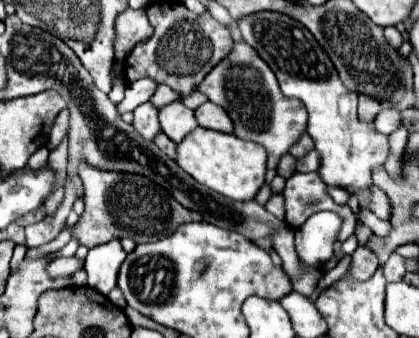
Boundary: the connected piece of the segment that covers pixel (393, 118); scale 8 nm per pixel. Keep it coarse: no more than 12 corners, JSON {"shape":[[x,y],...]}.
{"shape":[[384,109],[378,113],[376,129],[390,133],[402,127],[398,113]]}

